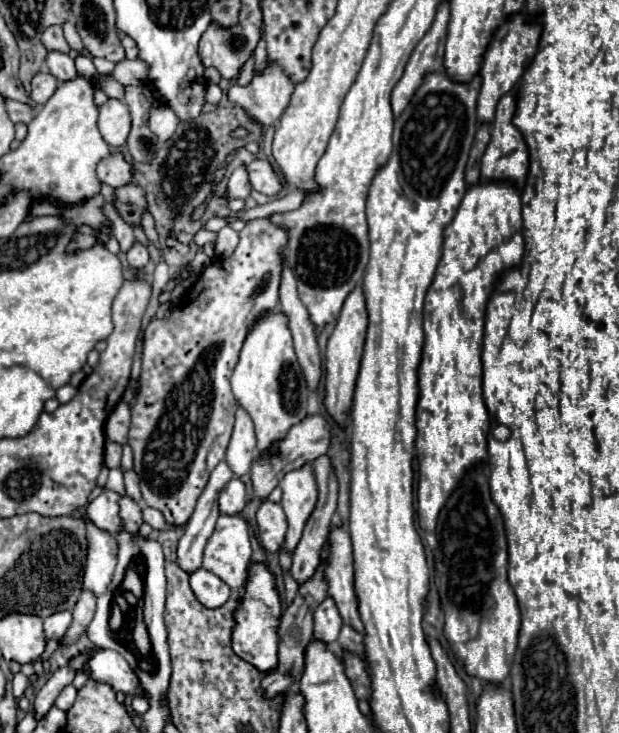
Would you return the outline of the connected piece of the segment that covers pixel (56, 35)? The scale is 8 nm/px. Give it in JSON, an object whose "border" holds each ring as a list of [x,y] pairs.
{"border":[[[49,26],[43,36],[41,36],[41,42],[47,50],[59,50],[59,52],[69,52],[69,46],[63,38],[63,30],[61,26]]]}

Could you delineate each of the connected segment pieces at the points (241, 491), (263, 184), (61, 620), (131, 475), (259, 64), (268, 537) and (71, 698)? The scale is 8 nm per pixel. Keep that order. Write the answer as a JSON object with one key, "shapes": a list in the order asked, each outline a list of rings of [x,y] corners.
{"shapes":[[[[233,478],[227,482],[219,496],[219,512],[221,514],[239,514],[245,508],[247,496],[245,496],[245,484],[239,478]]],[[[253,160],[249,166],[249,180],[253,184],[253,188],[261,194],[267,194],[267,196],[275,196],[281,192],[283,184],[279,180],[279,176],[275,174],[273,166],[269,164],[269,160]]],[[[69,610],[57,612],[57,614],[49,616],[49,618],[45,618],[43,620],[45,638],[47,640],[59,640],[65,634],[65,630],[69,628],[69,624],[71,624],[71,612]]],[[[125,470],[123,474],[125,474],[125,490],[127,490],[127,494],[133,500],[139,502],[141,500],[141,492],[139,492],[139,478],[137,478],[137,474],[133,470]]],[[[261,24],[261,42],[255,48],[255,68],[261,72],[265,66],[265,56],[267,56],[267,46],[265,46],[265,24]]],[[[265,500],[257,510],[257,530],[263,548],[267,552],[279,552],[287,532],[287,520],[283,508],[275,502]]],[[[69,684],[69,686],[65,686],[65,688],[61,690],[59,698],[55,700],[55,706],[67,712],[67,710],[73,706],[73,702],[75,702],[75,696],[77,696],[77,690],[75,690],[75,686],[73,686],[73,684]]]]}

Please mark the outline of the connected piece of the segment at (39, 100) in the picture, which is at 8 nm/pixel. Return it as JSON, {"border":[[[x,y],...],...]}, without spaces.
{"border":[[[41,70],[33,76],[33,82],[31,82],[31,100],[35,104],[45,104],[51,94],[55,92],[57,88],[57,78],[53,78],[53,74],[49,74],[47,70]]]}

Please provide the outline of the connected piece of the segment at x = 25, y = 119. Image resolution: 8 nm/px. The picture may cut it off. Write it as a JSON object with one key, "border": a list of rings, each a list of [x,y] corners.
{"border":[[[7,100],[7,112],[13,122],[23,122],[23,124],[29,124],[35,116],[35,110],[29,104],[15,102],[15,100]]]}

